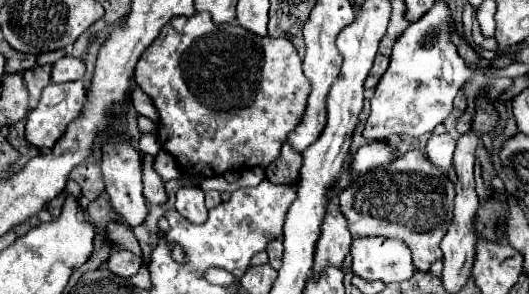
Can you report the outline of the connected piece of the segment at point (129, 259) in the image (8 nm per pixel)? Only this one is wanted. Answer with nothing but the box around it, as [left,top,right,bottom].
[107,249,141,277]

